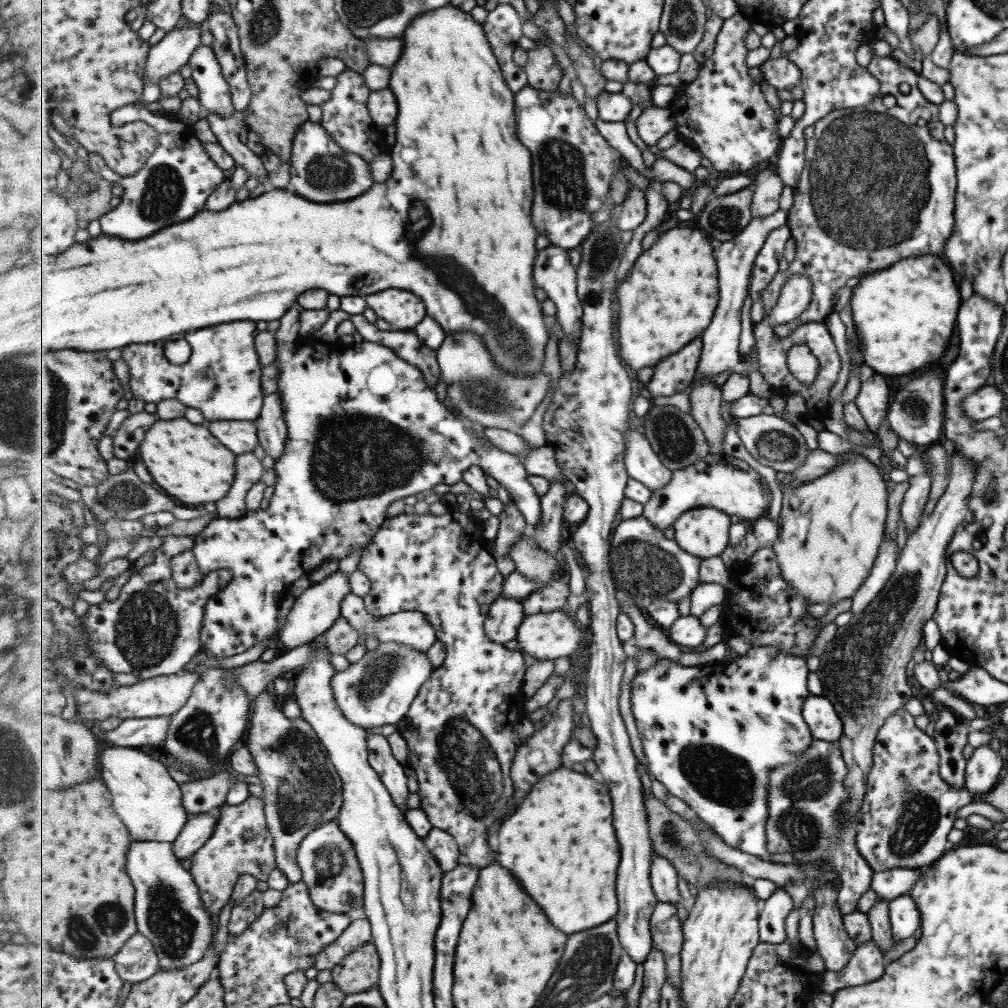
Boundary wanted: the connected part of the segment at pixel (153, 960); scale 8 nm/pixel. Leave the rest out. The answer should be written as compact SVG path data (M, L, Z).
M143 933L134 934L115 957L118 973L123 980L142 983L160 971L160 959L155 946Z

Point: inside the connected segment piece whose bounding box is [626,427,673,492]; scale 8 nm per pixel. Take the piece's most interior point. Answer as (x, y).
(642, 463)

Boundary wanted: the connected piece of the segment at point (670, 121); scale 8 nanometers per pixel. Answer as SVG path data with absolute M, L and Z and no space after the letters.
M649 107L644 109L635 121L638 135L649 145L655 145L665 134L676 128L671 110L667 107Z

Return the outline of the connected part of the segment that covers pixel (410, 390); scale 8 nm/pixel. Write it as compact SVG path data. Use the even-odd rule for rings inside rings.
M362 340L360 343L351 343L350 347L345 350L343 346L339 346L339 342L328 342L327 346L309 346L303 348L300 342L278 344L276 364L280 369L278 374L277 391L283 397L283 413L285 413L286 424L288 427L288 438L286 443L286 454L284 454L279 461L276 462L274 470L276 472L276 484L274 493L269 500L266 509L259 511L248 511L243 517L229 518L218 516L214 518L209 525L207 525L203 532L195 536L196 544L194 548L195 558L198 565L202 568L204 576L219 569L228 568L232 572L232 579L229 584L218 592L213 598L209 599L206 604L206 618L205 624L202 628L202 645L204 651L209 657L227 658L235 656L242 652L247 652L252 646L263 641L268 643L268 647L275 646L277 634L281 628L279 626L279 613L281 608L281 601L289 593L291 584L295 580L299 580L301 576L307 576L312 570L321 566L323 562L330 558L337 558L339 560L347 558L353 552L359 550L366 550L368 544L372 541L374 536L379 532L381 525L389 518L388 508L398 500L405 498L405 496L413 496L419 494L423 490L429 490L437 484L453 485L463 481L463 474L471 468L471 466L479 466L484 473L493 477L509 492L511 500L516 502L516 505L521 509L521 512L526 518L526 523L530 529L533 526L538 526L542 520L542 496L537 494L533 484L529 482L529 472L526 466L517 454L505 452L499 449L485 437L479 438L472 428L467 430L461 420L449 412L451 406L448 400L439 402L437 392L434 388L430 388L427 384L426 376L414 364L409 364L403 357L399 356L394 349L387 345L376 343L375 341Z

